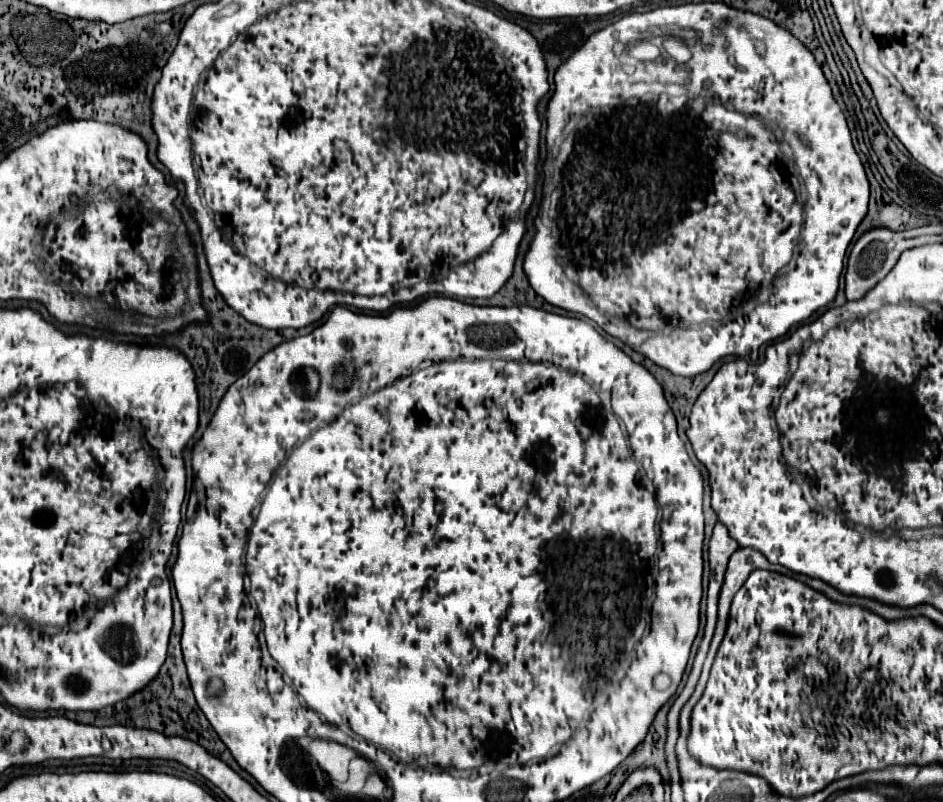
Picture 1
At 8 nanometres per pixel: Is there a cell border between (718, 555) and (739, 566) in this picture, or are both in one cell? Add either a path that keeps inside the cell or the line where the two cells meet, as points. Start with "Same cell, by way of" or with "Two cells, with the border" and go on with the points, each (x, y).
Two cells, with the border (718, 603), (719, 594), (723, 582), (725, 581), (725, 572), (730, 557), (732, 556), (732, 553), (736, 552), (736, 549), (739, 549), (739, 547)

